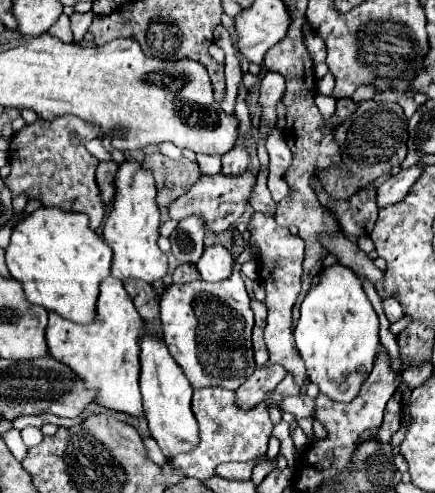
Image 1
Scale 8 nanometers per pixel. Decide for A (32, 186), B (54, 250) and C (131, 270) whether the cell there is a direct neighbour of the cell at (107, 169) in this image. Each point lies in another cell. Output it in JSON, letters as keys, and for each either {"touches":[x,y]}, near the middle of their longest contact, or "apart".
{"A":{"touches":[97,186]},"B":"apart","C":{"touches":[113,185]}}

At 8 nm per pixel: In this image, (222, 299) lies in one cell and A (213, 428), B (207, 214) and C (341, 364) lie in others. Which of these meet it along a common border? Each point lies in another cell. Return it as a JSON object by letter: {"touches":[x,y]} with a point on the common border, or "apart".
{"A":{"touches":[215,385]},"B":"apart","C":"apart"}

